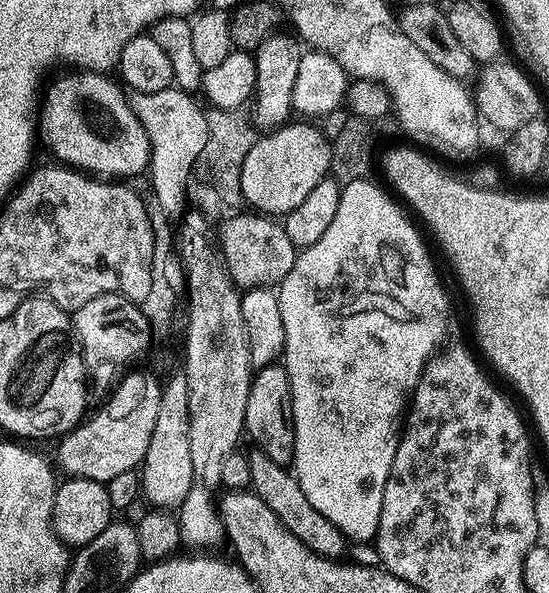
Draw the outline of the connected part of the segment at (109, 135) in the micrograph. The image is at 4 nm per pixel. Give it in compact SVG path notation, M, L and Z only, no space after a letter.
M82 70L68 72L71 72L68 76L63 76L60 80L53 81L51 85L50 83L46 85L45 99L41 104L41 136L42 139L43 136L47 139L52 154L59 159L56 161L76 170L82 170L84 173L102 174L107 178L127 178L123 176L137 175L139 167L142 164L144 167L148 159L149 143L142 122L138 120L131 108L128 93L118 83L115 85L110 80L112 78L110 75Z

